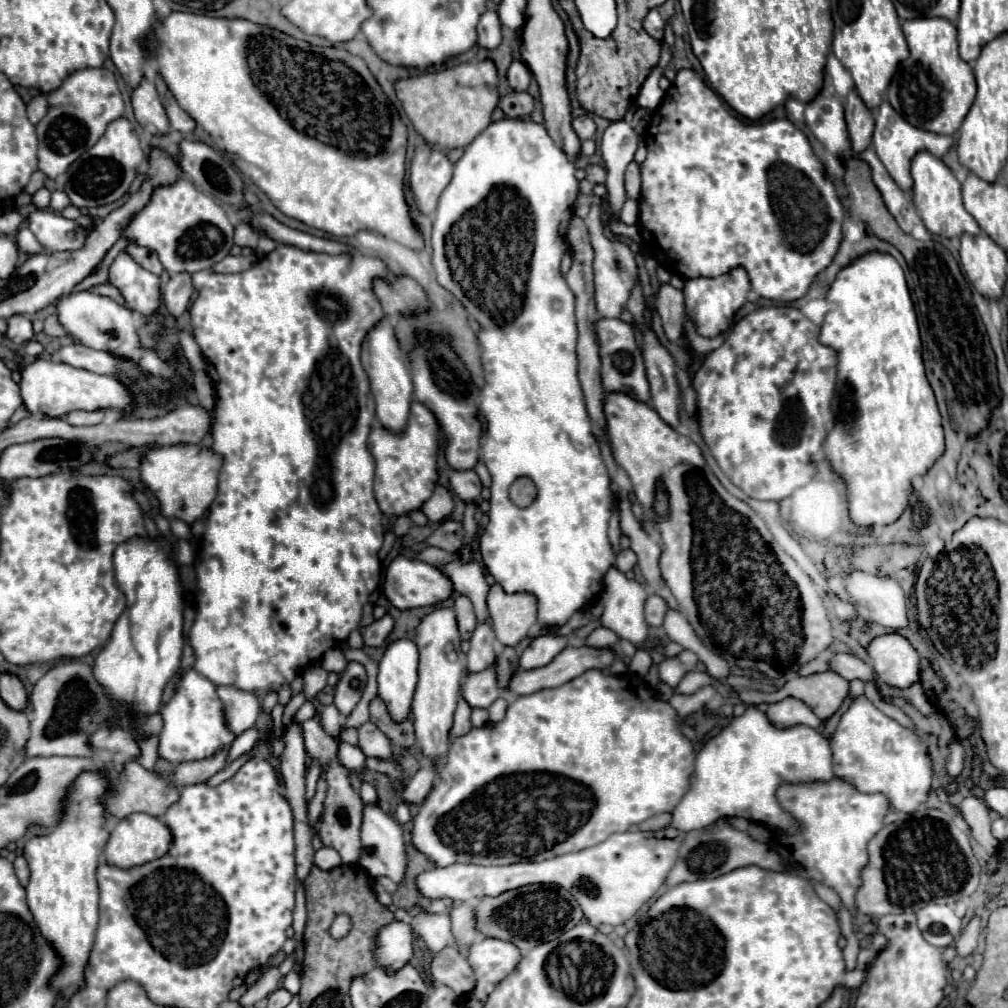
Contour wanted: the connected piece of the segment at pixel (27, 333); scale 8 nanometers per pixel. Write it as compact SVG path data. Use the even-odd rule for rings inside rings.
M13 315L7 319L7 337L15 343L15 345L23 345L33 337L33 327L31 327L31 319L25 315Z

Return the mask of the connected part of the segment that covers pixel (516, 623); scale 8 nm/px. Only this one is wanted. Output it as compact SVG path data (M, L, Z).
M491 585L487 597L495 637L503 645L517 645L537 623L537 603L529 593L505 593L501 585Z

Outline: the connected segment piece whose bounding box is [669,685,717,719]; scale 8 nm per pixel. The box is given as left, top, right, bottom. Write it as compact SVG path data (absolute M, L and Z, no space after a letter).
M705 685L705 687L701 687L701 689L699 689L697 693L693 693L693 695L673 693L671 699L669 699L669 703L671 703L671 707L679 713L679 717L685 719L687 715L703 709L703 707L715 697L715 693L717 693L717 691L715 691L713 685Z

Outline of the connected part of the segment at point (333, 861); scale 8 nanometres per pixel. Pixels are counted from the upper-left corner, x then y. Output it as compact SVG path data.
M326 846L321 847L315 852L313 862L317 867L325 871L329 871L342 864L339 855L333 851L333 848Z

